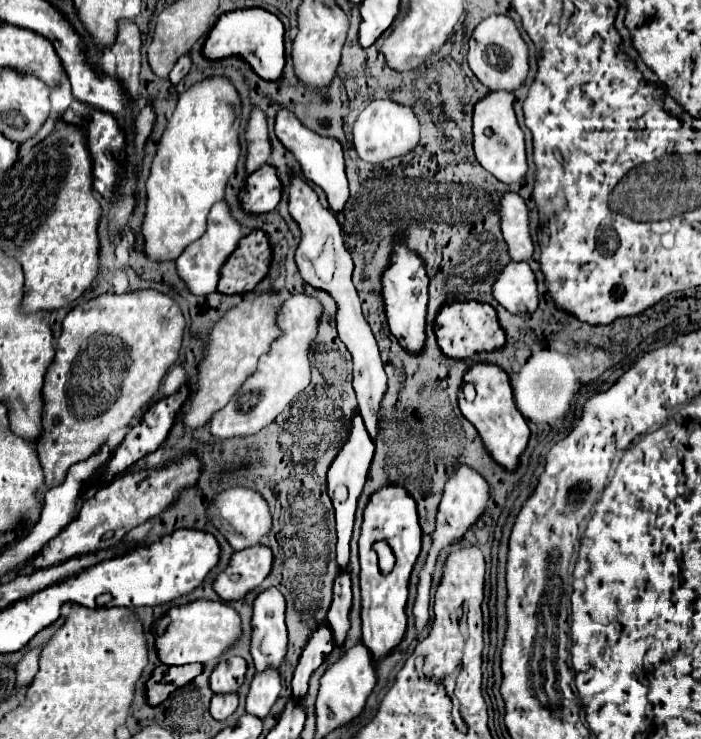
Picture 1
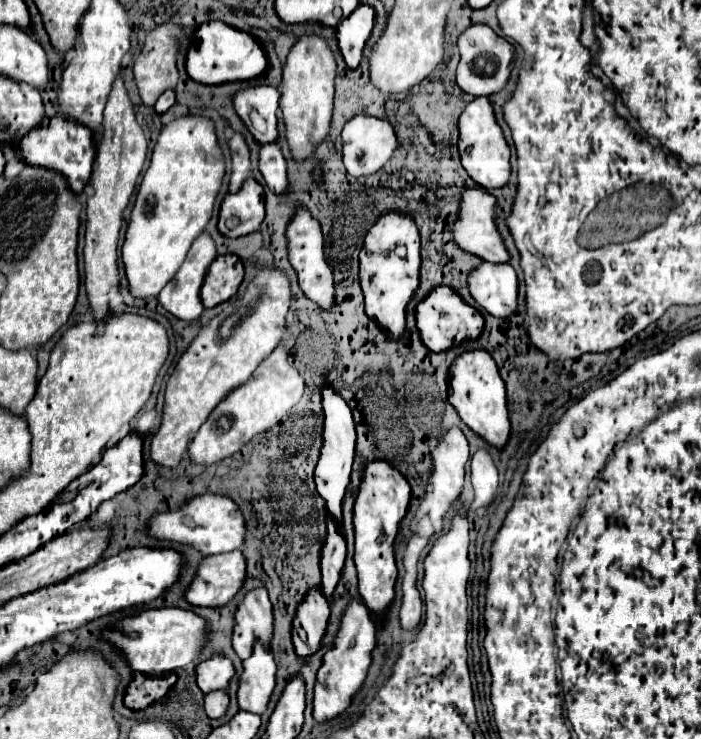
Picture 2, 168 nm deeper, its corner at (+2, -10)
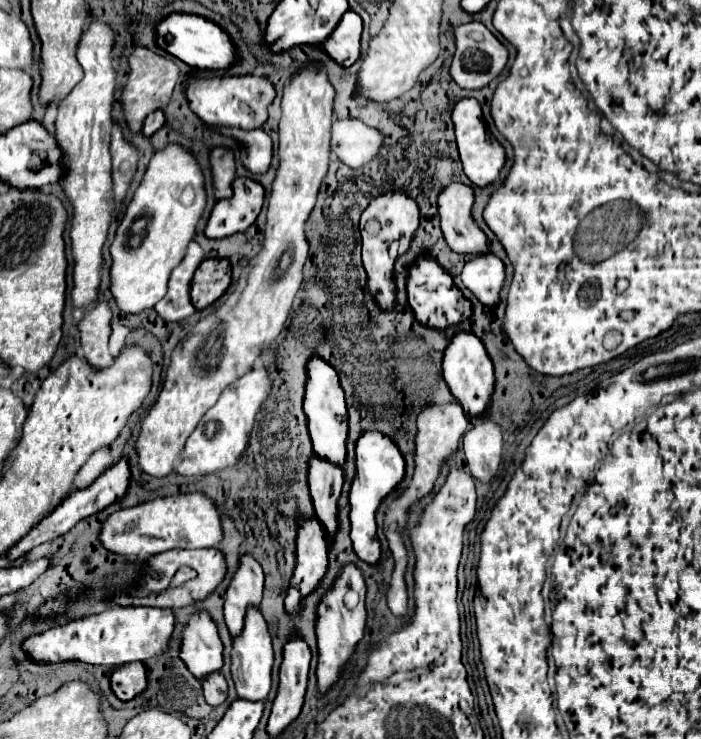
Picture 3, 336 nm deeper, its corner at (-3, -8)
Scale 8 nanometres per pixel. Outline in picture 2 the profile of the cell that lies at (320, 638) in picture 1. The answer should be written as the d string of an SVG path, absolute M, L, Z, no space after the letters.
M315 588L299 604L299 610L295 612L293 618L291 636L297 656L309 656L319 650L327 620L329 620L329 602L327 598L323 598L321 588Z

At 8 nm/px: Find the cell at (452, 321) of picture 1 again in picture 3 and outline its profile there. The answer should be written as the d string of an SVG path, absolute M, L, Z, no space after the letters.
M420 258L408 272L406 288L408 288L408 304L412 306L414 316L422 326L434 330L446 330L448 326L456 326L460 322L470 320L472 316L470 300L462 296L462 292L452 282L452 276L444 268L440 268L440 264L436 264L434 260Z

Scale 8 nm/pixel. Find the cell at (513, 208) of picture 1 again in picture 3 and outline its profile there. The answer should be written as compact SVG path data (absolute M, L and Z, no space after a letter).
M448 184L438 196L438 212L442 220L442 232L448 246L466 256L480 256L490 252L488 236L472 218L474 190L466 184Z

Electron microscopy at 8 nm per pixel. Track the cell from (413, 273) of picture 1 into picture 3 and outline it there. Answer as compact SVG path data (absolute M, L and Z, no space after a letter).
M388 192L372 200L372 204L364 210L360 218L360 232L362 232L362 262L368 274L368 290L374 296L376 304L384 312L392 312L396 308L396 284L394 284L394 264L396 260L390 258L388 246L390 242L398 242L398 256L402 256L410 242L414 240L416 230L420 228L420 214L418 206L412 198L404 196L404 192Z

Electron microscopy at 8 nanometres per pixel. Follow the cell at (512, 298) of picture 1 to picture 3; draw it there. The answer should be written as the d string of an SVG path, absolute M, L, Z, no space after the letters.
M476 256L466 262L462 270L464 286L486 306L496 306L500 302L500 290L506 280L504 262L494 256Z

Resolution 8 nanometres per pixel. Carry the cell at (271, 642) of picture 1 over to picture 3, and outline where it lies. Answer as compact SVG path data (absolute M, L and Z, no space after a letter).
M242 556L240 568L228 586L226 604L224 604L224 620L232 636L240 636L244 628L246 610L250 606L260 608L264 594L264 572L252 556Z

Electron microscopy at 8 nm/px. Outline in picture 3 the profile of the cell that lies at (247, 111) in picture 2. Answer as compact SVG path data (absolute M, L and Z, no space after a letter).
M224 76L224 78L204 78L190 80L186 86L186 96L190 100L192 110L206 124L222 124L230 128L254 130L262 128L268 120L268 106L276 98L276 90L272 82L264 76Z

